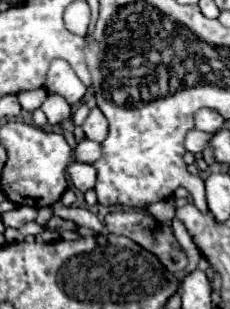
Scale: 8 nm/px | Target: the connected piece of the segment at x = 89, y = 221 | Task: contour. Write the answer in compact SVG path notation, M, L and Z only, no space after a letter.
M60 205L60 207L56 207L56 215L60 215L62 219L74 221L78 227L88 227L88 229L94 229L98 233L104 229L104 225L98 221L98 217L82 207L62 207Z

